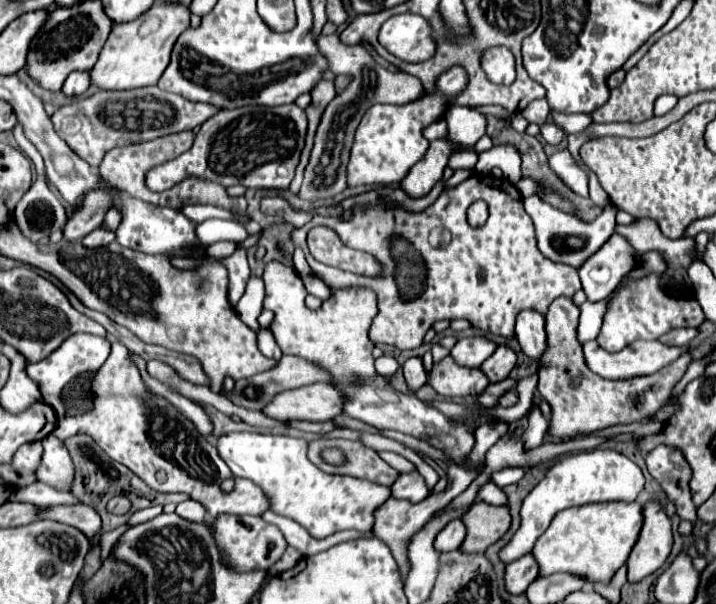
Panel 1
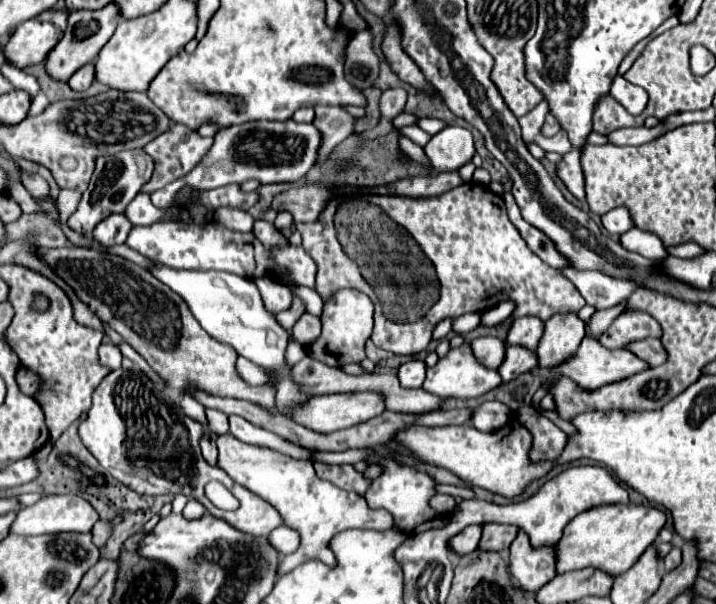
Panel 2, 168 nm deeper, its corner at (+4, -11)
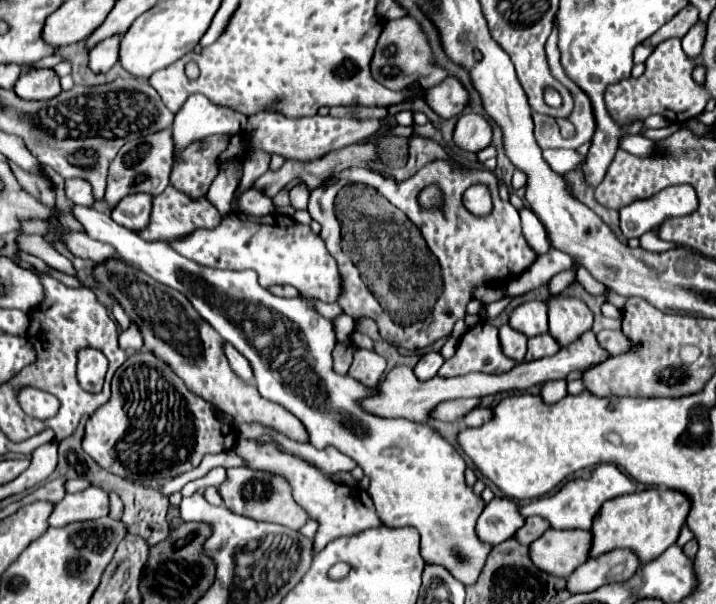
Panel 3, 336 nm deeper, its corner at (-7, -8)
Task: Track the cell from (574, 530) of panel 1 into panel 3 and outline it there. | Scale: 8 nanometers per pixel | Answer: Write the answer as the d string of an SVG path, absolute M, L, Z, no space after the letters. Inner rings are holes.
M642 490L634 492L632 496L620 496L616 500L608 500L602 504L600 512L596 514L596 520L590 528L592 532L592 546L590 546L590 558L598 558L600 554L626 548L632 550L640 566L660 556L668 546L672 546L680 534L680 528L688 516L690 502L684 494L674 490Z

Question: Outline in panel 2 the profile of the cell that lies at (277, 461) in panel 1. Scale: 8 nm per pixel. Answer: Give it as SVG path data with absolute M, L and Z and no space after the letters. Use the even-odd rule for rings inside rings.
M233 435L217 437L217 449L219 449L217 465L235 483L247 487L255 495L269 501L281 513L285 525L301 533L301 545L293 555L283 557L283 563L280 563L278 569L279 577L307 559L319 559L327 567L335 567L337 561L329 549L329 541L339 531L355 529L355 527L385 531L393 527L393 517L385 509L369 509L369 505L361 495L341 491L339 487L333 487L333 483L325 483L323 479L317 479L311 461L299 461L281 455L277 451L271 451L267 447L241 443Z

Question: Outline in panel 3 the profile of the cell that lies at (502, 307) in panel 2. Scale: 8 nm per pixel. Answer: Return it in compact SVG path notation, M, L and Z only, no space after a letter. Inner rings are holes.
M560 272L560 274L556 274L556 276L546 284L548 294L550 294L550 296L556 296L556 294L564 292L564 288L566 288L570 282L574 282L574 274L572 274L572 272Z

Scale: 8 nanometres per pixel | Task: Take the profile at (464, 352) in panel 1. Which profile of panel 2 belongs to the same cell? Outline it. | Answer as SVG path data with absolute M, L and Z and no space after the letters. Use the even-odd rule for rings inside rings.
M479 337L471 341L473 353L485 367L497 369L505 359L505 341L499 337Z

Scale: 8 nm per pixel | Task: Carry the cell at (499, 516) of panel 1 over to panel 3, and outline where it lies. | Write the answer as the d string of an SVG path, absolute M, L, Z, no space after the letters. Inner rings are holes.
M540 516L526 518L524 526L514 534L514 538L516 538L520 544L528 546L528 544L532 544L532 540L540 538L540 536L542 536L542 532L544 532L548 526L550 526L550 524L548 524L544 518L540 518Z

